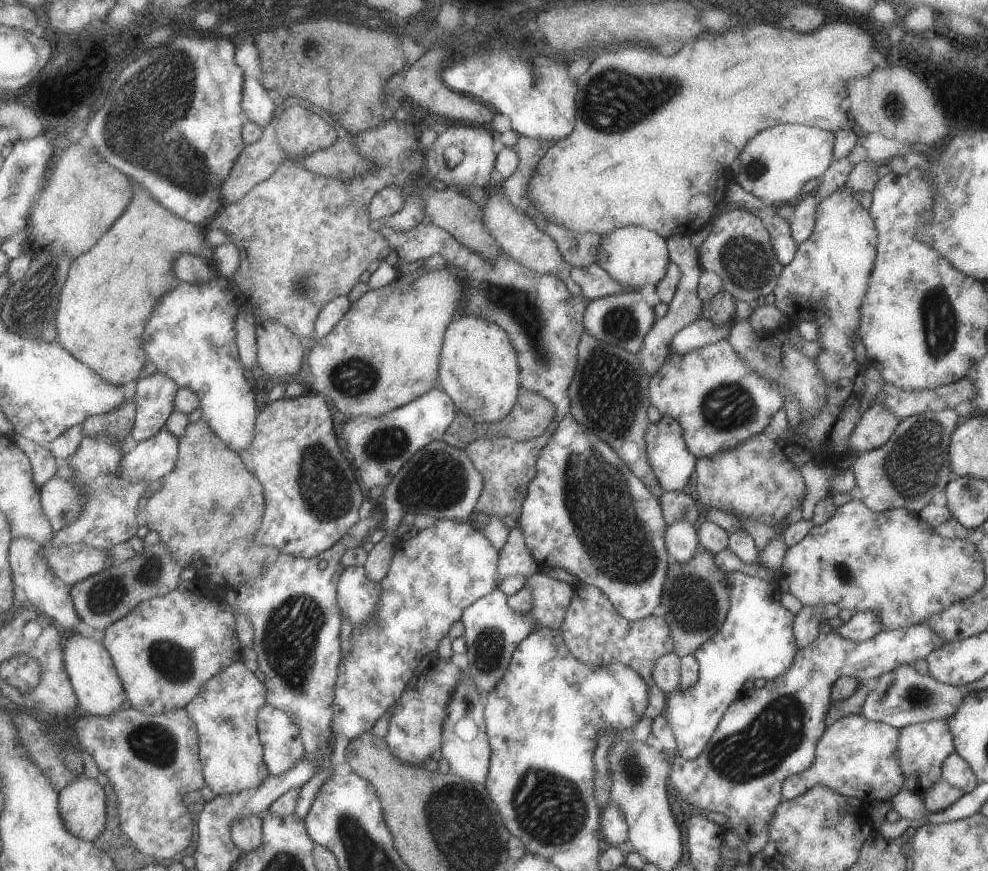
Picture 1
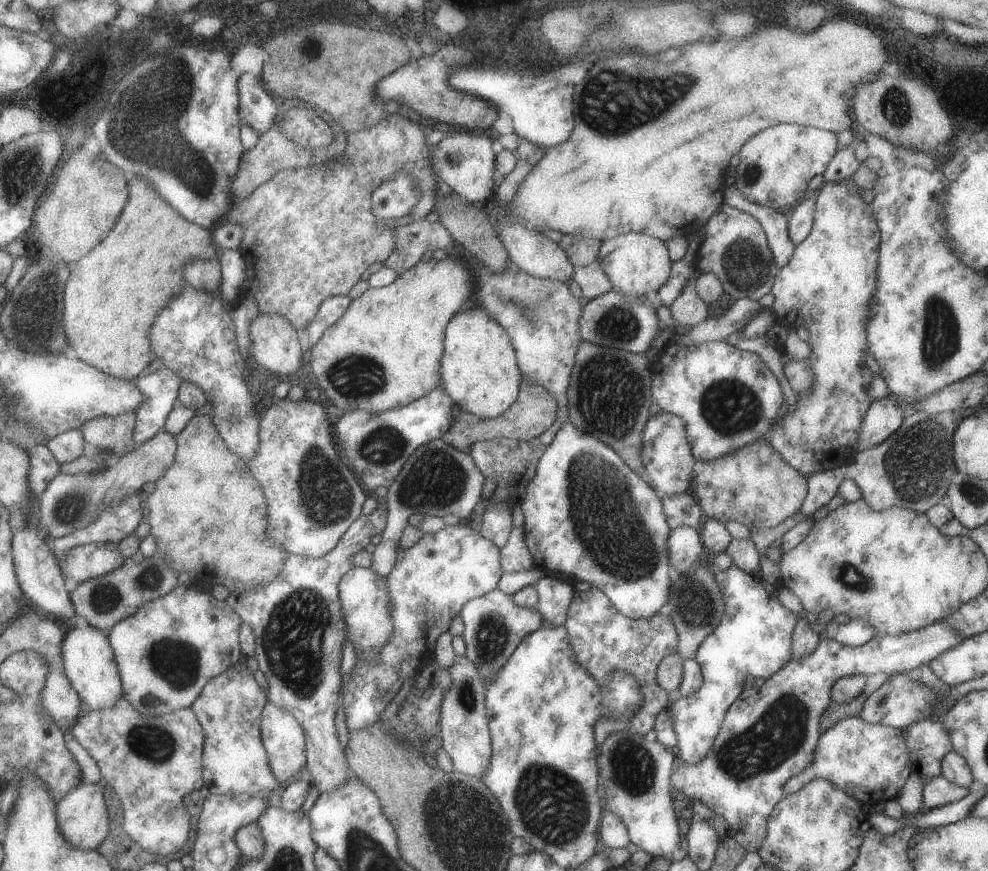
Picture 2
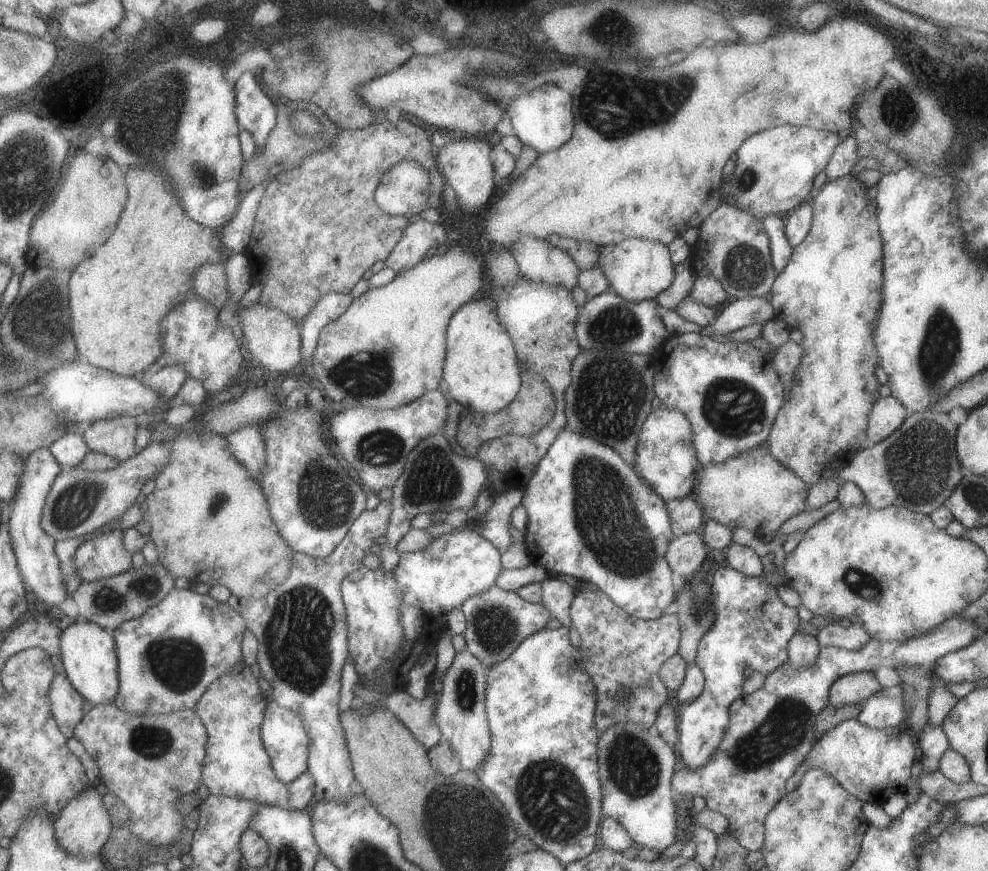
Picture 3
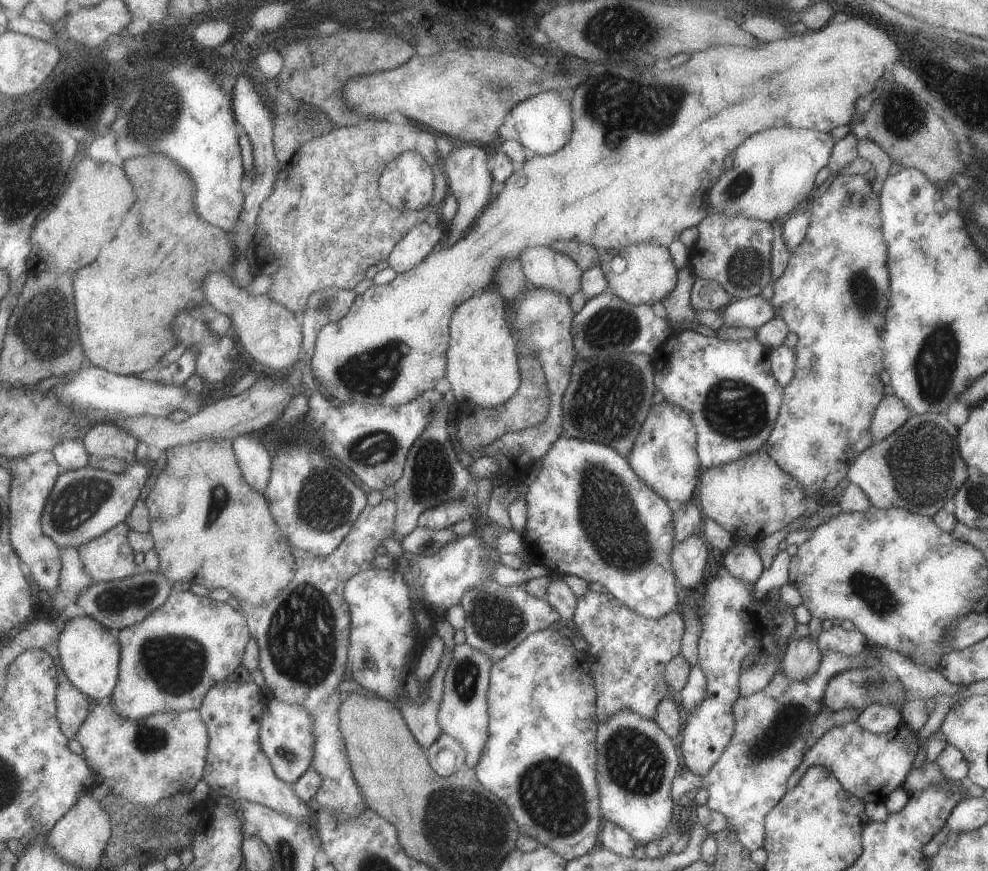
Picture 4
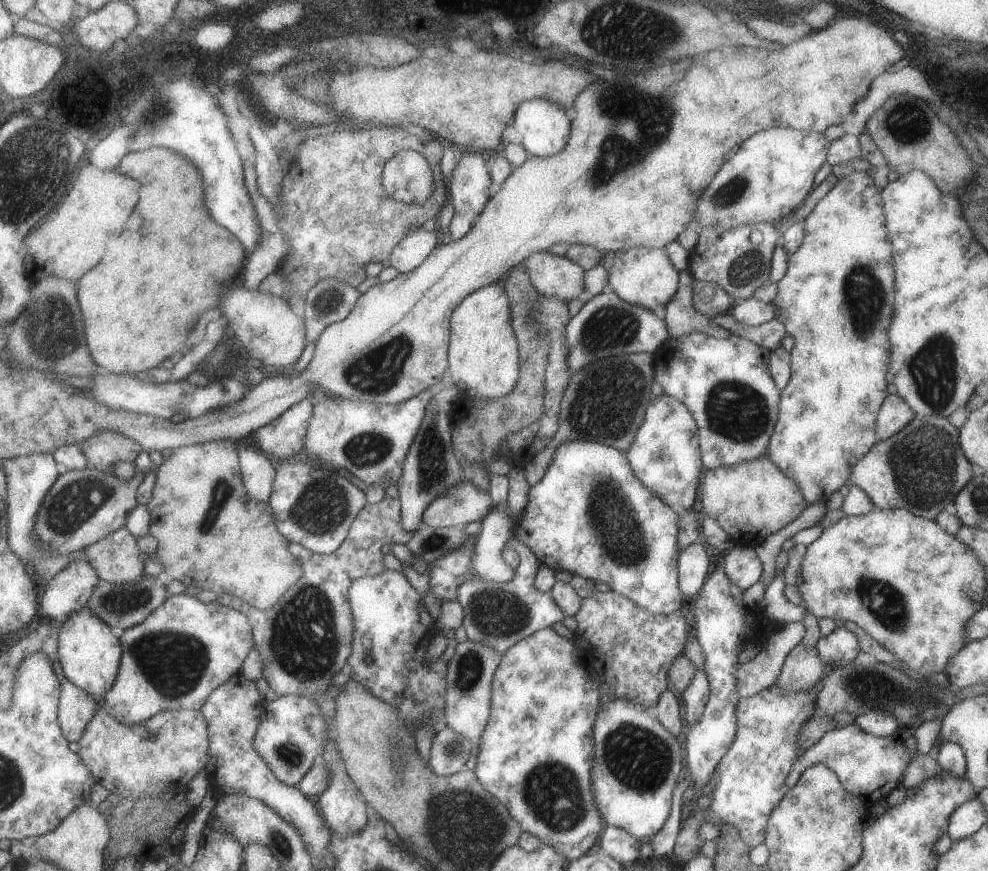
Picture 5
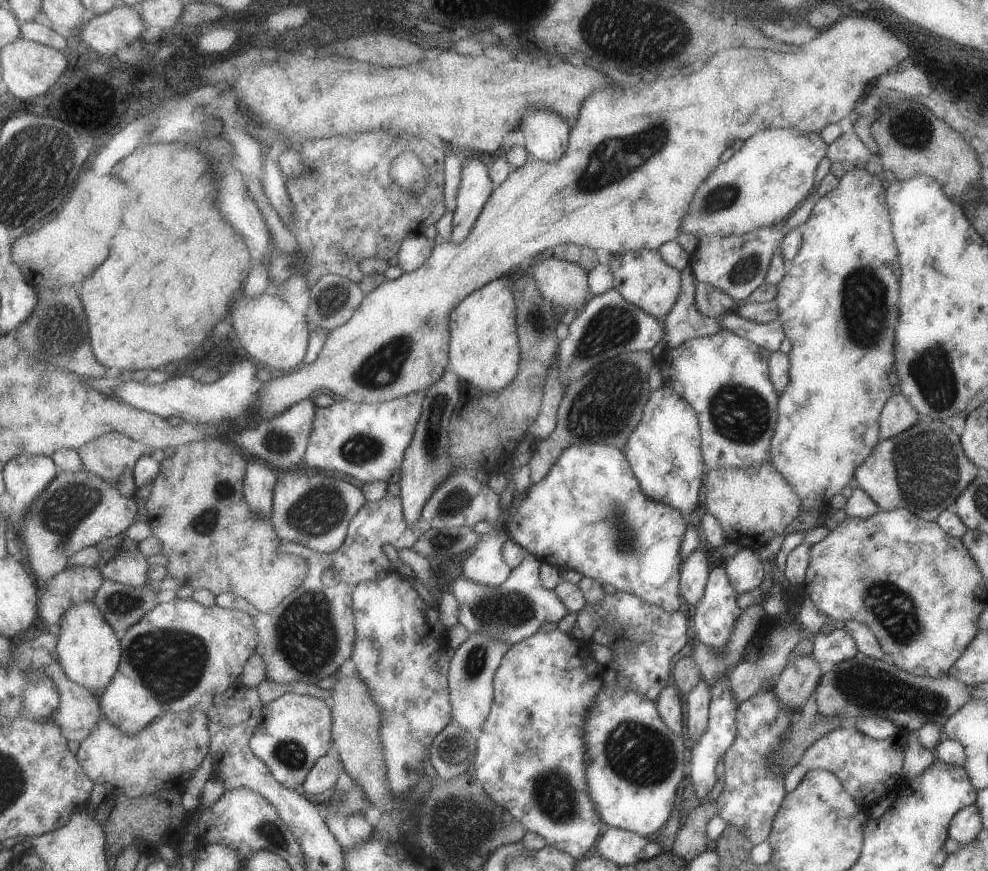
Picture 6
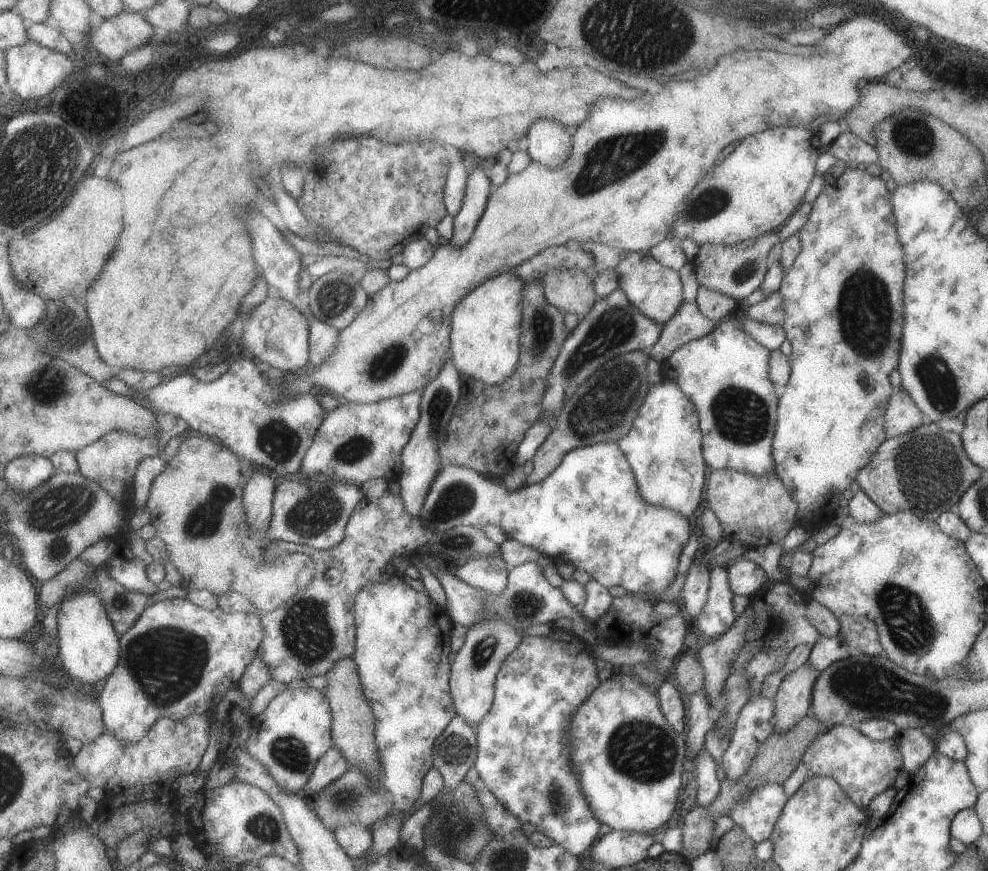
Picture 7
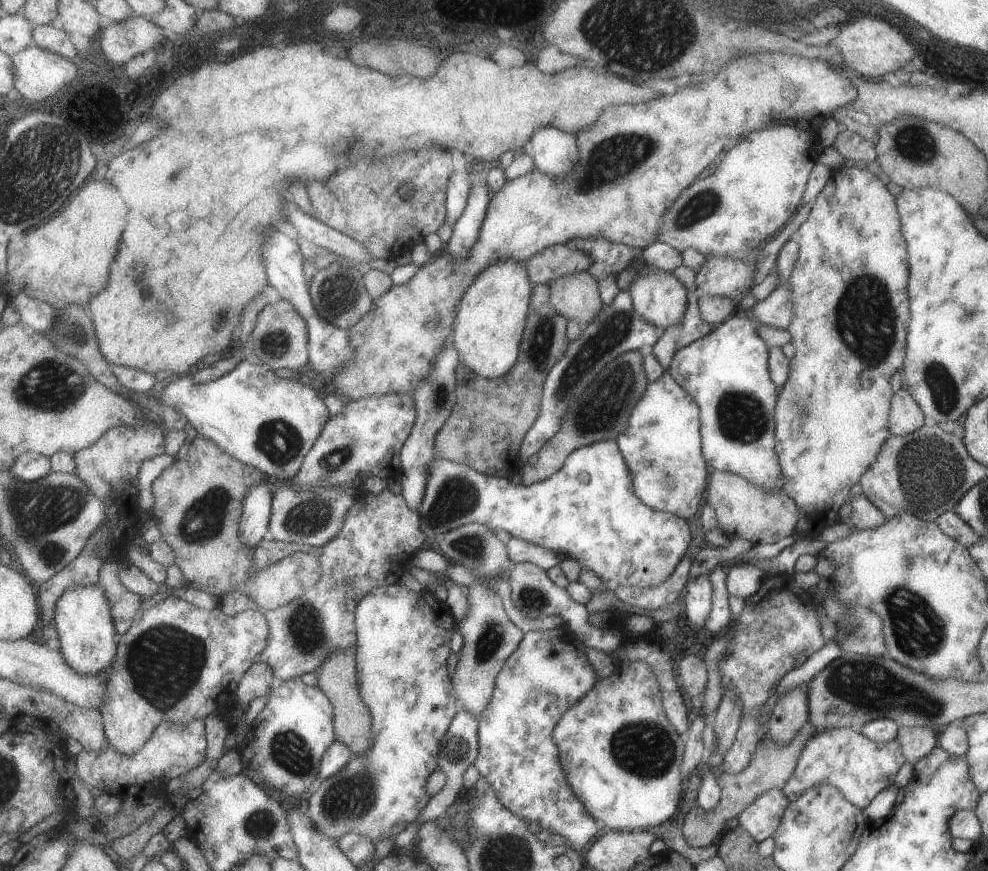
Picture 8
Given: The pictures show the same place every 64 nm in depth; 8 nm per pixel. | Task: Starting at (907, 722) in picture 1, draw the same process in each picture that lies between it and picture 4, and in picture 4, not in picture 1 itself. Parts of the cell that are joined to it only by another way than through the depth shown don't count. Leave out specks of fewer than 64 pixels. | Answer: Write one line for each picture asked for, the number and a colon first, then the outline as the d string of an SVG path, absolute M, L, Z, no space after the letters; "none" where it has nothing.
2: M905 672L905 674L893 674L889 682L881 684L873 694L867 696L859 718L869 722L869 724L881 724L887 728L897 728L903 730L915 722L921 722L923 718L929 718L931 710L935 704L935 696L929 686L921 684L915 672Z
3: M901 684L891 686L891 688L885 686L879 696L871 696L863 704L857 720L863 726L869 726L873 730L903 726L905 708L903 708L903 688L901 688Z
4: M871 702L867 704L867 708L863 708L863 712L857 716L855 724L859 728L863 728L865 732L871 732L875 736L881 734L889 734L893 728L903 724L901 718L901 708L897 708L895 704L879 704L879 702Z

